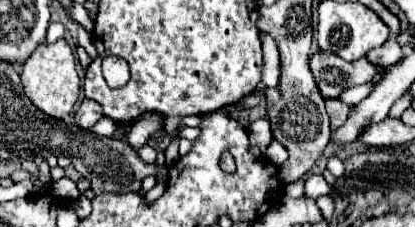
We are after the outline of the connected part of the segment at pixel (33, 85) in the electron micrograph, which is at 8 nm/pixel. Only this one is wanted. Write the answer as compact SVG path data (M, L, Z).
M59 39L55 43L41 43L25 61L21 71L21 83L23 83L25 95L33 101L37 109L41 109L51 117L63 119L71 115L79 99L79 75L75 65L77 65L77 59L65 39Z

